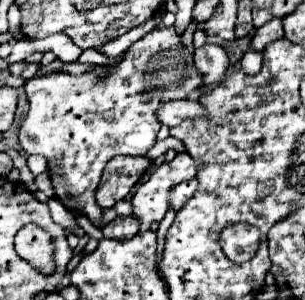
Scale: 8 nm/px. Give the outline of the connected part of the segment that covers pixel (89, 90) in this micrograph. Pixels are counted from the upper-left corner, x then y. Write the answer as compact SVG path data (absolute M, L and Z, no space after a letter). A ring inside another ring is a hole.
M174 28L152 30L138 42L134 42L124 60L110 68L110 74L98 78L96 72L82 76L48 74L26 80L24 84L30 110L20 126L20 148L30 154L40 154L48 160L48 174L56 190L56 198L72 210L90 218L94 226L102 222L102 208L94 200L94 192L102 178L102 170L108 160L118 154L146 156L157 142L158 118L156 110L170 100L184 100L192 90L206 90L202 76L196 72L192 54L182 46ZM154 58L166 58L166 66L174 66L174 78L162 86L162 94L154 94L158 86L146 78L150 74L150 62Z

